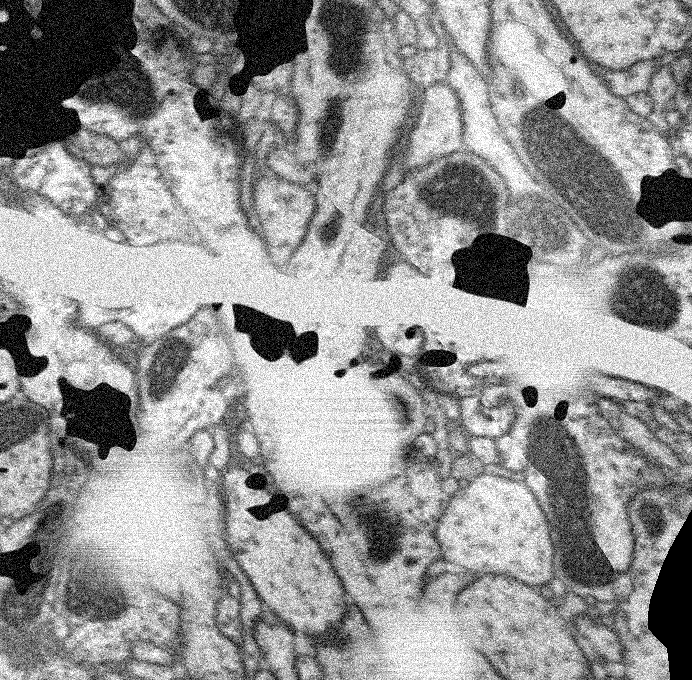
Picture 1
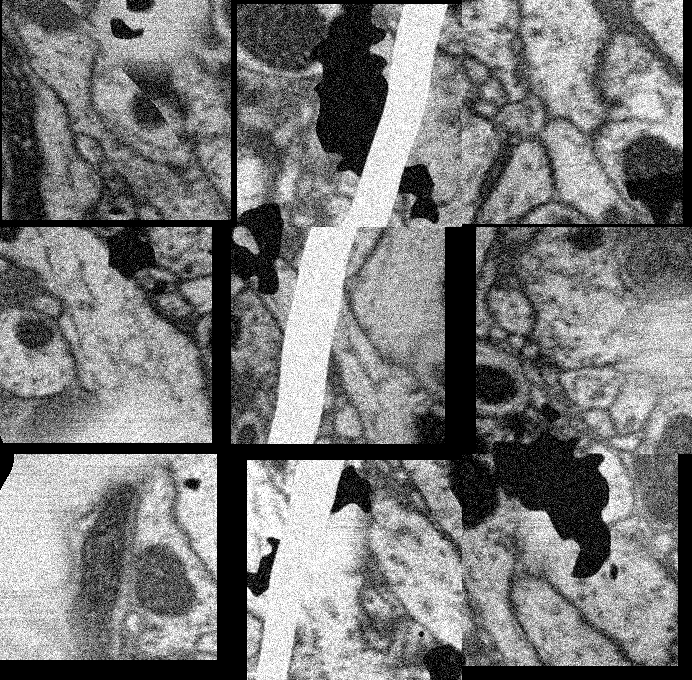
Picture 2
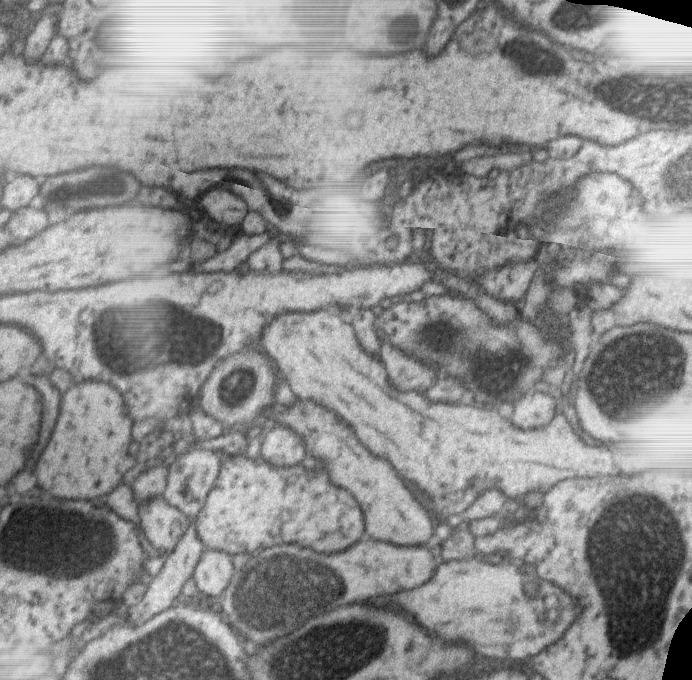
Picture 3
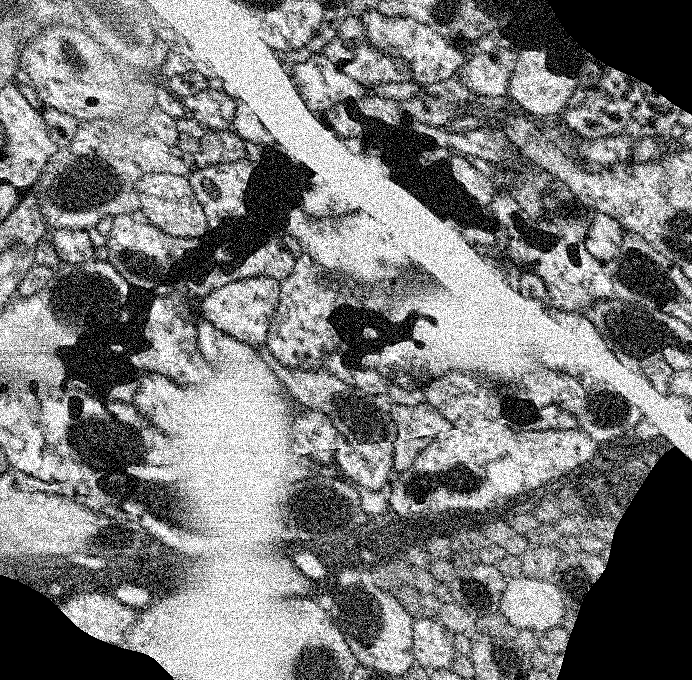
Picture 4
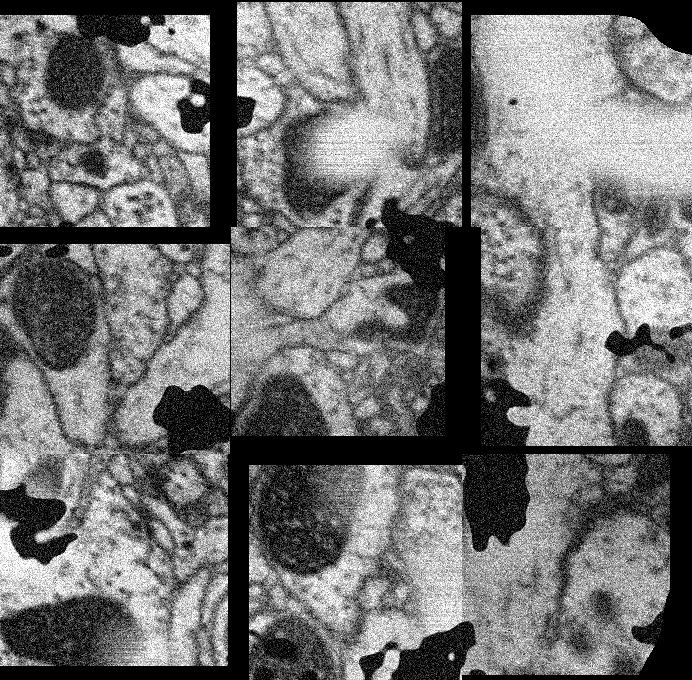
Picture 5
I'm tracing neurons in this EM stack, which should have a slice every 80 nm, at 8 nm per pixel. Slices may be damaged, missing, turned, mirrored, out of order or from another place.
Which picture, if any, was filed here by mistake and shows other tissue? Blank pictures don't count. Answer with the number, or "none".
4

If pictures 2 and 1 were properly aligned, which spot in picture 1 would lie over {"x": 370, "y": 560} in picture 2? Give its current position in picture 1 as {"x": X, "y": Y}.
{"x": 233, "y": 553}

